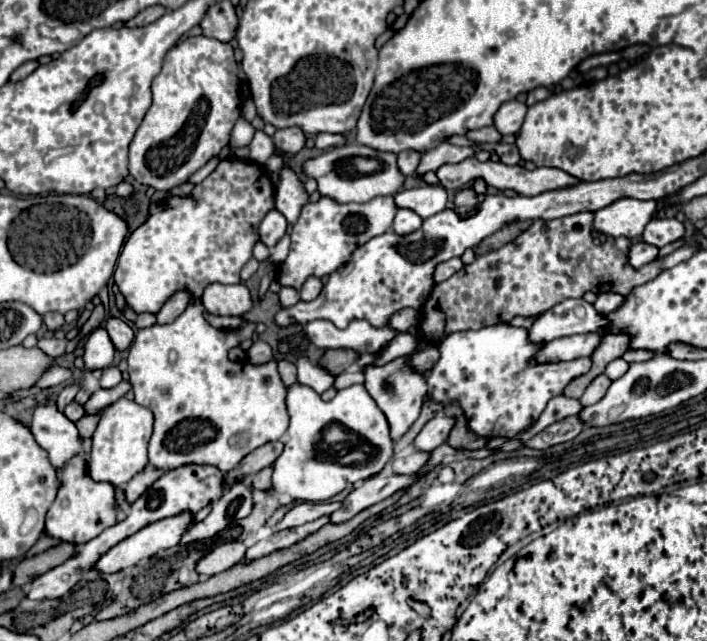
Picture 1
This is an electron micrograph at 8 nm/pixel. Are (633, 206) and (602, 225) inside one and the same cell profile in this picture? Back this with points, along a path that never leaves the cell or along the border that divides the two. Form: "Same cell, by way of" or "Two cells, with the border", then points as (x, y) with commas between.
Same cell, by way of (617, 220)

